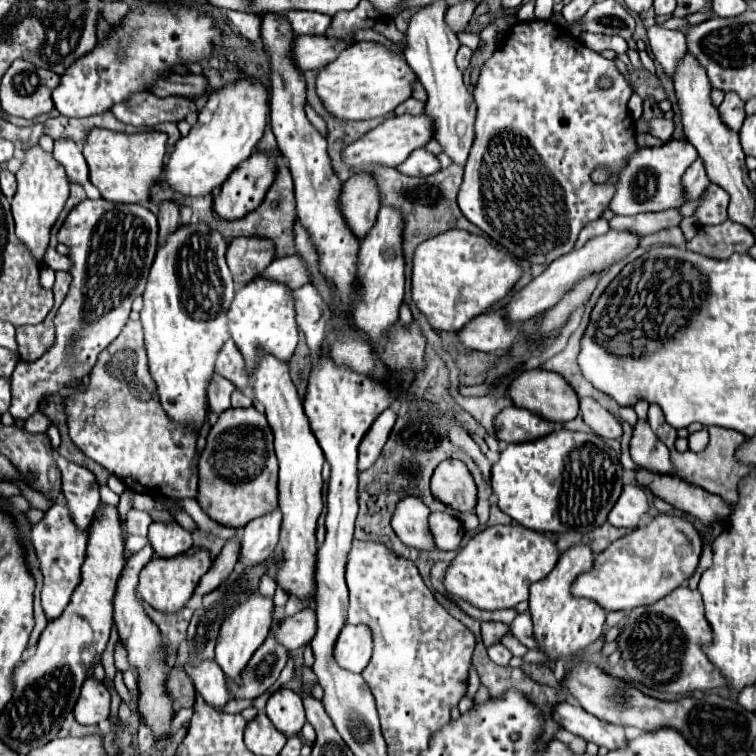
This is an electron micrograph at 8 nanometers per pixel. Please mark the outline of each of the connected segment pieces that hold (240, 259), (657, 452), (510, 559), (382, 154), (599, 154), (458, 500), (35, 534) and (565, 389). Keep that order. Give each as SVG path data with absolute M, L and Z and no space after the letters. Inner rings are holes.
M235 238L227 250L227 264L237 284L251 282L275 260L275 244L267 238Z
M641 418L633 426L631 458L639 468L647 468L647 470L653 470L659 474L673 474L675 476L667 446L649 428L649 422L641 420Z
M497 524L481 530L459 550L445 574L445 586L451 594L483 610L515 608L529 598L529 586L545 578L555 568L557 560L559 550L549 536L523 526Z
M405 114L405 116L391 116L387 118L383 124L379 124L377 128L373 128L371 132L367 132L363 138L359 138L357 142L349 144L341 158L347 166L375 166L375 164L381 164L381 166L399 166L401 162L407 160L407 156L417 150L417 148L423 148L429 140L433 138L433 122L427 114L419 114L419 116L411 116L411 114Z
M531 20L531 22L517 22L515 28L511 28L511 34L509 32L505 34L505 40L499 46L499 52L493 52L493 56L491 56L491 66L481 68L481 84L475 86L473 94L475 94L475 102L477 102L475 140L473 140L471 152L469 152L469 160L465 164L465 176L463 176L463 184L459 188L459 196L457 196L459 208L465 214L465 218L469 218L469 222L479 226L497 244L505 246L513 256L525 258L531 264L553 262L555 258L571 252L581 228L587 222L597 220L609 208L609 202L613 200L615 188L617 188L617 174L623 170L629 156L633 152L637 152L637 148L639 148L637 142L635 142L635 130L633 130L635 124L633 124L633 118L631 118L629 108L627 108L627 102L629 102L633 90L629 90L629 86L625 86L625 78L621 78L621 72L613 66L613 60L607 60L601 54L587 48L585 44L581 44L577 38L573 38L569 34L567 28L561 28L561 26L553 24L551 20ZM601 78L611 80L611 90L599 88ZM605 166L611 172L609 180L605 184L599 184L599 186L593 184L591 172L595 168L605 168Z
M443 460L437 466L431 478L431 492L457 512L473 512L477 504L477 486L461 460Z
M53 504L45 518L33 526L31 530L31 544L37 550L41 572L45 576L45 584L41 590L41 606L49 620L55 620L61 616L65 606L71 600L73 590L81 582L81 564L85 560L87 550L87 530L79 530L69 514L69 508L65 504Z
M543 368L527 370L519 376L515 376L513 382L507 388L507 394L509 394L509 398L513 400L515 406L531 410L533 414L545 418L547 422L565 424L579 414L579 398L575 394L575 390L567 384L567 380L563 376L559 376L555 372L547 372Z

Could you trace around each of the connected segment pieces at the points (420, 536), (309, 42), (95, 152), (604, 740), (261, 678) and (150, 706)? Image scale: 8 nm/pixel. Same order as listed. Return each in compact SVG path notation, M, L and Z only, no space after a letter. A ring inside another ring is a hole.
M407 496L397 504L391 524L403 544L429 552L435 548L435 542L427 518L429 518L429 508L419 498Z
M299 36L295 42L295 62L301 70L323 68L333 62L349 42L327 36Z
M91 130L83 156L89 166L89 180L99 188L101 198L123 204L147 204L151 188L157 184L165 162L165 132L117 134L111 130Z
M569 702L557 704L553 710L553 718L565 730L569 730L597 746L605 746L607 750L621 750L627 746L627 736L625 736L623 726L603 722L603 720L587 714L577 704L569 704Z
M273 612L269 636L267 636L265 644L249 660L247 670L243 672L243 686L229 682L233 698L257 698L277 682L277 678L289 658L287 648L275 640L275 628L281 622L281 618L283 616L279 612Z
M147 544L143 550L135 552L129 562L127 562L127 568L125 572L121 574L119 582L117 582L117 594L115 594L115 612L113 612L113 618L115 618L115 626L119 630L119 638L123 642L123 646L127 648L127 660L129 664L137 670L137 686L139 686L139 700L137 700L137 712L143 720L145 726L151 728L151 734L155 736L155 748L161 752L169 746L171 742L171 736L169 736L169 730L171 730L171 722L175 718L175 712L173 712L173 700L171 696L167 694L167 662L161 658L161 652L165 650L165 644L161 640L161 632L159 628L147 618L147 614L143 612L143 606L141 606L141 598L137 594L137 582L139 582L139 572L141 568L153 558L153 548Z

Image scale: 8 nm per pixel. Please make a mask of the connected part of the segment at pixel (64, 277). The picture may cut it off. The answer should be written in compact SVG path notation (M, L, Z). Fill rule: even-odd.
M55 272L55 284L53 284L53 294L55 294L55 304L61 304L67 290L69 290L69 284L71 284L71 274L69 272Z

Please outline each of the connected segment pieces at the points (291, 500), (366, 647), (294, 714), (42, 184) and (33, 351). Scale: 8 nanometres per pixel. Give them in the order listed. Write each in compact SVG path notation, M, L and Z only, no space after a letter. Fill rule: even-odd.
M263 354L253 368L253 388L257 400L265 406L267 422L275 434L275 454L279 460L279 508L283 512L281 544L285 550L283 560L277 566L277 584L285 588L291 596L309 598L313 608L313 578L315 578L315 526L323 510L323 478L321 468L325 464L323 450L309 426L303 412L301 398L289 376L289 364L275 358L273 354Z
M347 624L341 630L335 646L335 660L341 668L347 668L351 672L363 672L363 668L369 664L371 650L373 650L373 636L369 626Z
M279 688L265 706L267 718L273 722L273 726L283 732L287 738L293 734L299 734L305 724L305 710L303 700L299 694L295 694L289 688Z
M33 146L23 154L23 164L17 170L17 192L11 202L13 218L15 218L15 232L17 238L31 250L33 258L41 262L47 246L49 246L49 232L61 214L65 200L69 198L69 180L65 168L53 158L53 154L45 152L41 146Z
M53 308L45 322L35 326L19 326L17 328L17 352L21 352L23 360L37 360L41 354L45 354L55 344L55 330L53 330L53 314L57 308Z

